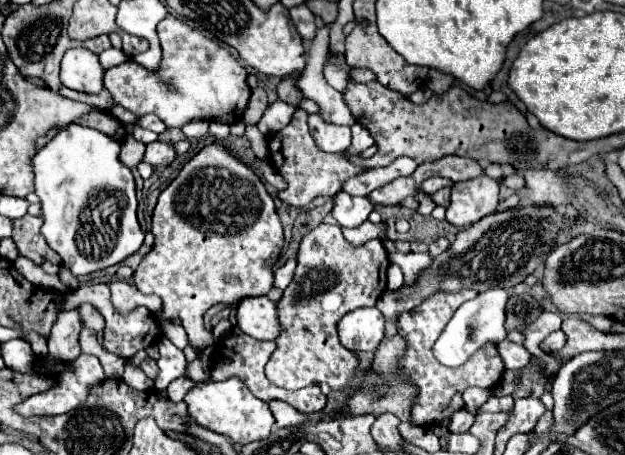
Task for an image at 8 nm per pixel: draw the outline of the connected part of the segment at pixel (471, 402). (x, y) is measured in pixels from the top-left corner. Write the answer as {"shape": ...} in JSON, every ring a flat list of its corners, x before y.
{"shape":[[468,388,464,392,464,402,466,402,466,410,476,416,478,414,478,408,492,396,490,390,484,390,484,388]]}

